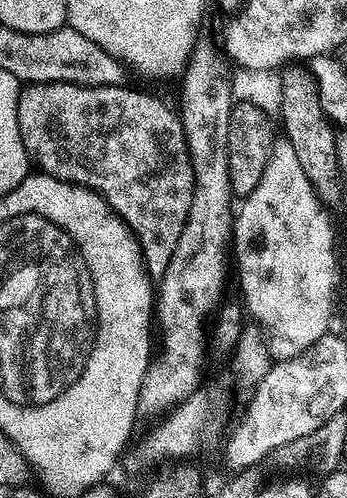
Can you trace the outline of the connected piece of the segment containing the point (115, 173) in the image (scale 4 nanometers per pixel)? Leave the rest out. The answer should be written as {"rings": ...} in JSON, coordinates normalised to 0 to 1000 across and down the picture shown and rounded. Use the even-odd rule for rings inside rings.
{"rings":[[[84,169],[55,187],[49,205],[49,253],[61,261],[61,285],[78,303],[81,323],[110,343],[159,353],[202,369],[231,369],[236,378],[256,378],[282,386],[320,424],[366,450],[366,458],[401,486],[401,502],[412,512],[412,532],[424,538],[427,554],[464,558],[487,542],[487,526],[499,526],[499,506],[510,502],[510,486],[522,480],[522,462],[533,462],[533,446],[545,430],[545,414],[556,414],[556,382],[562,380],[562,349],[539,271],[527,259],[527,243],[493,217],[478,217],[447,193],[424,185],[398,185],[380,173],[233,173],[231,169]]]}

